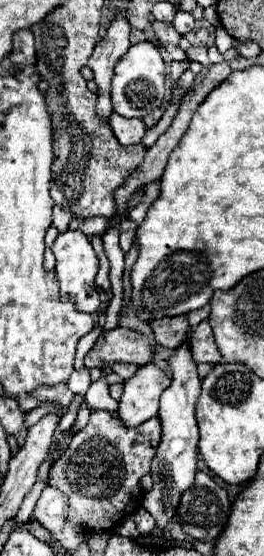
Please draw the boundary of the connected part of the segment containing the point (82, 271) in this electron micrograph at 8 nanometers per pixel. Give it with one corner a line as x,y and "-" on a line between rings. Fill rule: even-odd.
69,229
69,231
57,235
51,249
53,249
53,255
57,259
55,275
57,275
57,281
59,281
59,297
63,301
65,299
75,299
77,311
95,315
99,311
99,305
101,305
97,287
95,287
95,275
97,275
97,269
99,269
99,259
95,255
89,239
81,231
71,231

